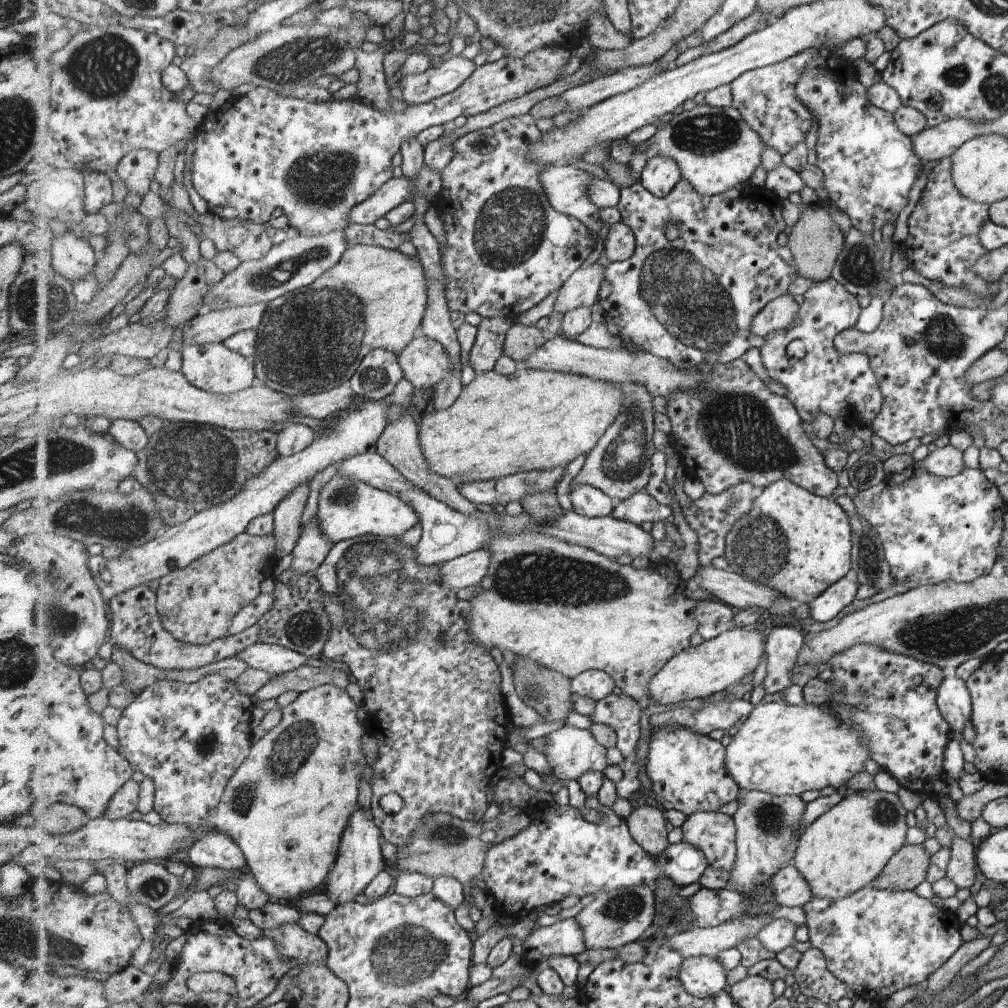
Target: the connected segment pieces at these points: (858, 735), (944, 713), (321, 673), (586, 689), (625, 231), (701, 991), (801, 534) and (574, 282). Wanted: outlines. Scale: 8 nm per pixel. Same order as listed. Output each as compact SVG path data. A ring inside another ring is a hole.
M785 700L757 704L726 746L729 774L747 791L761 791L775 796L801 796L807 790L820 792L827 787L844 791L847 780L865 770L865 761L871 759L871 748L865 742L865 732L862 728L853 729L852 725L851 721L826 705L794 705Z
M945 676L941 679L940 686L936 692L936 707L940 709L941 716L954 733L962 734L964 726L971 719L971 697L967 694L965 681L954 676Z
M302 666L294 671L275 676L254 694L255 704L263 700L278 699L284 692L297 691L302 693L325 684L347 688L349 676L343 670L317 668L317 666Z
M595 669L583 672L572 679L571 692L579 696L586 696L596 701L604 699L615 690L615 680L608 672Z
M622 220L613 223L605 237L604 252L611 263L626 261L635 254L637 240L632 228Z
M695 956L680 960L678 975L689 994L707 998L727 986L727 971L716 957Z
M790 479L779 480L757 497L753 510L743 516L727 536L725 556L730 569L753 582L781 592L794 605L810 605L829 587L853 571L853 534L850 516L841 504L809 492Z
M592 263L579 267L563 284L554 303L555 312L571 312L579 307L589 307L601 303L599 294L607 275L606 266Z

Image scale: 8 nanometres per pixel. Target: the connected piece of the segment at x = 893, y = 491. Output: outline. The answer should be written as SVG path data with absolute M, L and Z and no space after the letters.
M915 463L910 469L903 472L902 475L887 475L879 486L874 486L864 491L858 491L853 498L853 502L855 509L859 511L860 514L863 514L863 516L877 528L877 532L879 532L879 536L881 536L883 560L888 564L887 568L889 568L891 578L895 580L894 584L902 585L908 591L920 586L936 585L947 583L948 581L961 583L962 585L967 584L979 578L981 575L986 575L991 572L997 564L997 544L999 544L1001 537L1001 514L999 514L999 512L1003 512L1005 504L1001 502L997 488L995 488L991 482L987 482L985 476L981 474L981 470L977 470L977 468L975 468L975 470L973 470L973 468L965 468L959 472L959 474L955 474L955 476L937 478L937 476L927 474L918 463Z

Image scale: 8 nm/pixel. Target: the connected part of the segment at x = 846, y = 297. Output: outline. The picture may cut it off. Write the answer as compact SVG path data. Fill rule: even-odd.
M833 277L816 282L803 296L793 324L767 334L766 341L759 348L768 376L787 388L787 397L804 422L812 424L819 414L829 414L833 418L840 416L847 422L863 420L873 425L881 412L883 398L869 355L865 352L841 354L835 348L836 336L855 327L860 319L863 310L859 306L859 297ZM793 340L804 343L806 353L801 359L787 357L786 348Z

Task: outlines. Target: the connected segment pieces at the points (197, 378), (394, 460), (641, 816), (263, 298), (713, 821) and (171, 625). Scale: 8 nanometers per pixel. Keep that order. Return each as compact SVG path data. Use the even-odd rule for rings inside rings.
M225 343L191 346L185 349L182 353L181 371L195 386L216 394L239 392L257 383L254 359L243 356Z
M410 409L403 412L402 416L398 420L395 420L392 424L388 424L388 427L384 430L383 435L377 441L375 449L379 454L383 455L407 480L411 480L414 484L417 484L421 490L425 490L427 494L439 498L439 500L445 501L445 504L449 504L451 508L463 512L463 514L475 514L477 512L476 504L473 504L470 500L467 500L463 494L461 494L460 488L454 480L451 478L445 478L441 474L435 474L431 472L429 468L429 462L423 454L423 448L421 448L421 434L419 434L420 426L418 417L414 415Z
M652 802L638 806L628 819L633 838L648 854L659 858L669 848L670 832L667 832L667 819L661 806Z
M335 230L325 236L299 234L291 239L286 238L282 243L273 245L271 252L261 260L243 262L225 275L217 286L207 292L200 314L257 303L271 303L279 296L313 284L327 270L339 264L348 249L349 242L344 230Z
M721 811L690 814L682 824L683 841L701 849L709 867L731 871L738 853L735 819Z
M245 532L187 568L170 572L159 581L156 593L163 626L173 638L189 644L207 645L227 637L235 617L261 594L261 582L273 577L276 561L273 535L260 537Z

